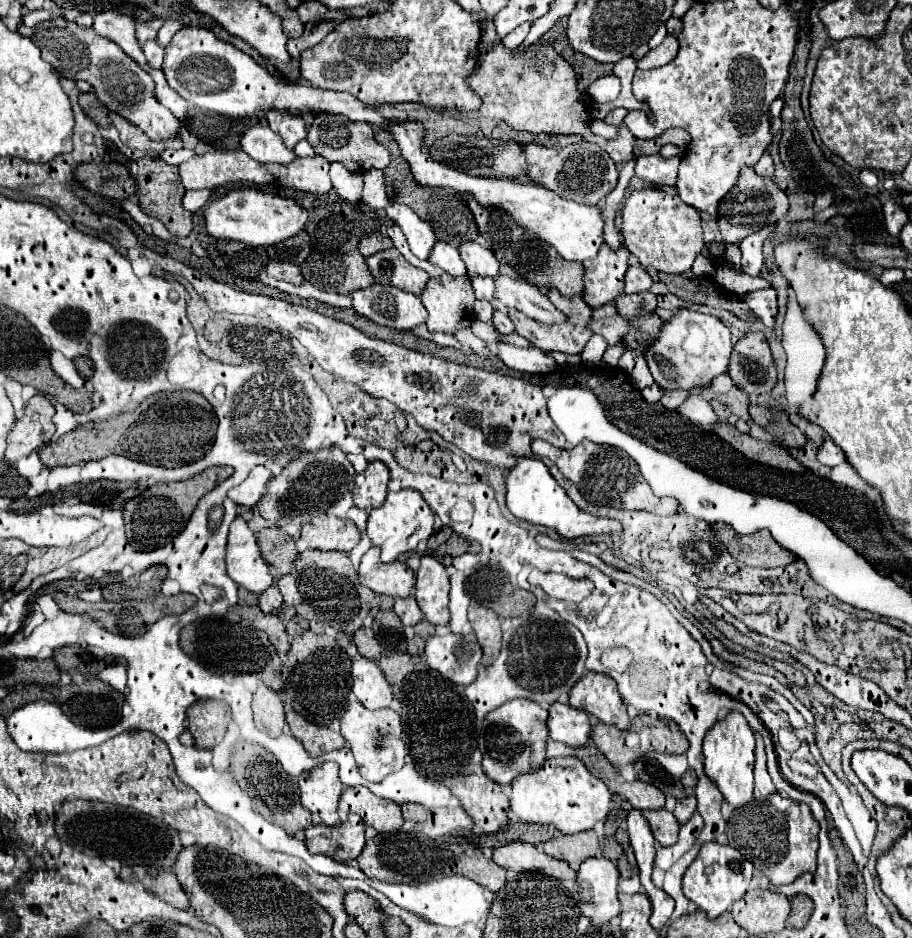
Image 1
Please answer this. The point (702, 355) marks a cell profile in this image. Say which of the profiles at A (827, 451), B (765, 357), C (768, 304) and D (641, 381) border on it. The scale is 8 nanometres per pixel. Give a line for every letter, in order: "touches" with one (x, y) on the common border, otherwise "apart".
A: apart
B: touches (729, 358)
C: apart
D: touches (648, 367)

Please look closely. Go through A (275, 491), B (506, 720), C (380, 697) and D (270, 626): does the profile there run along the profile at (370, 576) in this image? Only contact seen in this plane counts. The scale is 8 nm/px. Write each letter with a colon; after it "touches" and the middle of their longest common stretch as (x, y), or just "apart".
A: apart
B: apart
C: apart
D: apart

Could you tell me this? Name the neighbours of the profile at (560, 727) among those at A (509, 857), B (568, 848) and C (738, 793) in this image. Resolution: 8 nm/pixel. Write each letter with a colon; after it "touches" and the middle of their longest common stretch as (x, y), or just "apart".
A: apart
B: apart
C: apart

